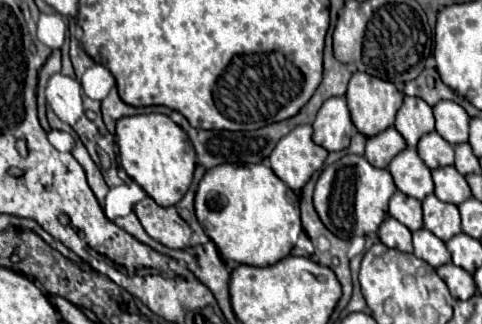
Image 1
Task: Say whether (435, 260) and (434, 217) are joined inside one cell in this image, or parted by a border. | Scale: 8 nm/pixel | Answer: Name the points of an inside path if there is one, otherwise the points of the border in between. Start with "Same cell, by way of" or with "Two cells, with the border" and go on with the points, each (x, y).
Two cells, with the border (424, 227), (427, 230), (433, 232), (433, 234), (435, 234), (437, 238), (440, 238), (441, 240), (443, 240), (443, 242), (446, 243)

